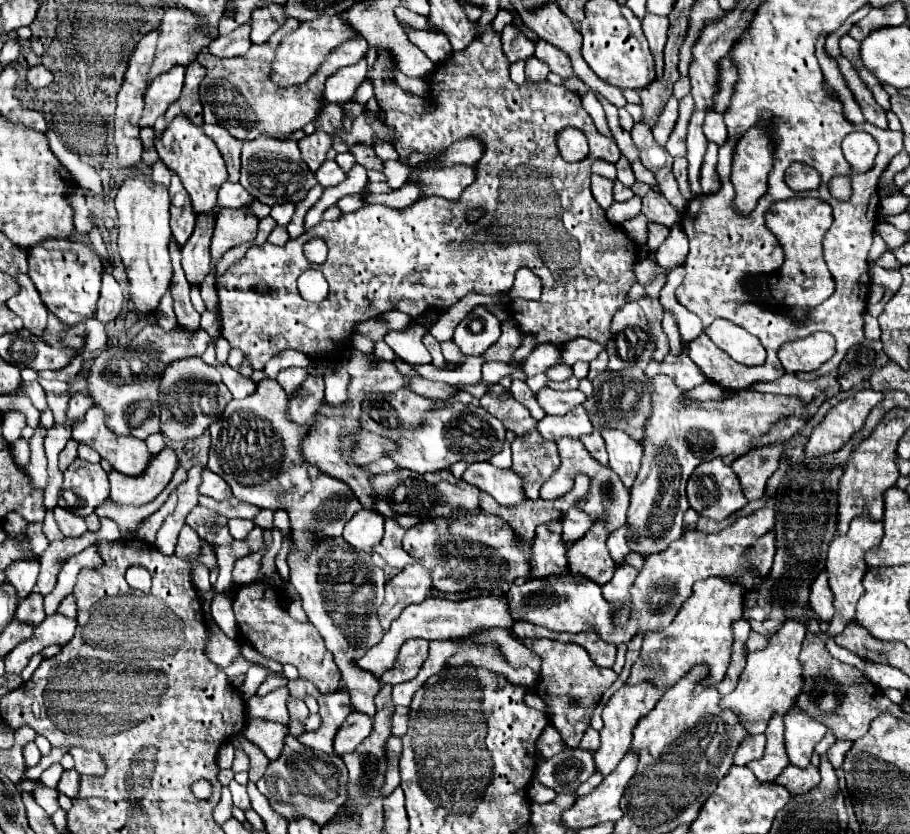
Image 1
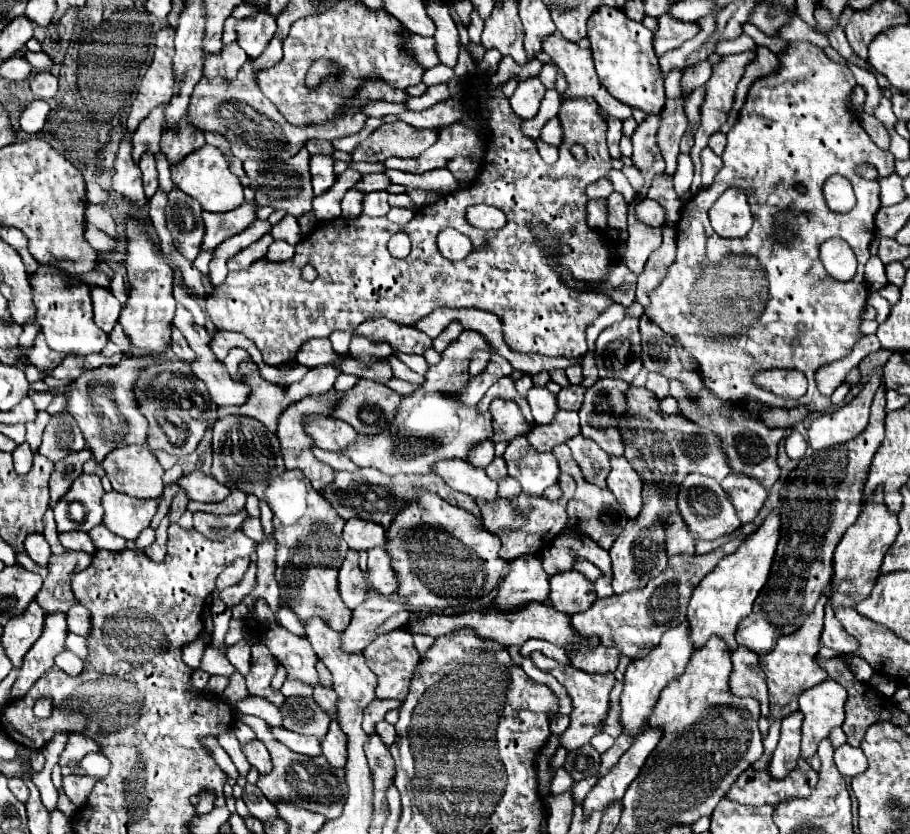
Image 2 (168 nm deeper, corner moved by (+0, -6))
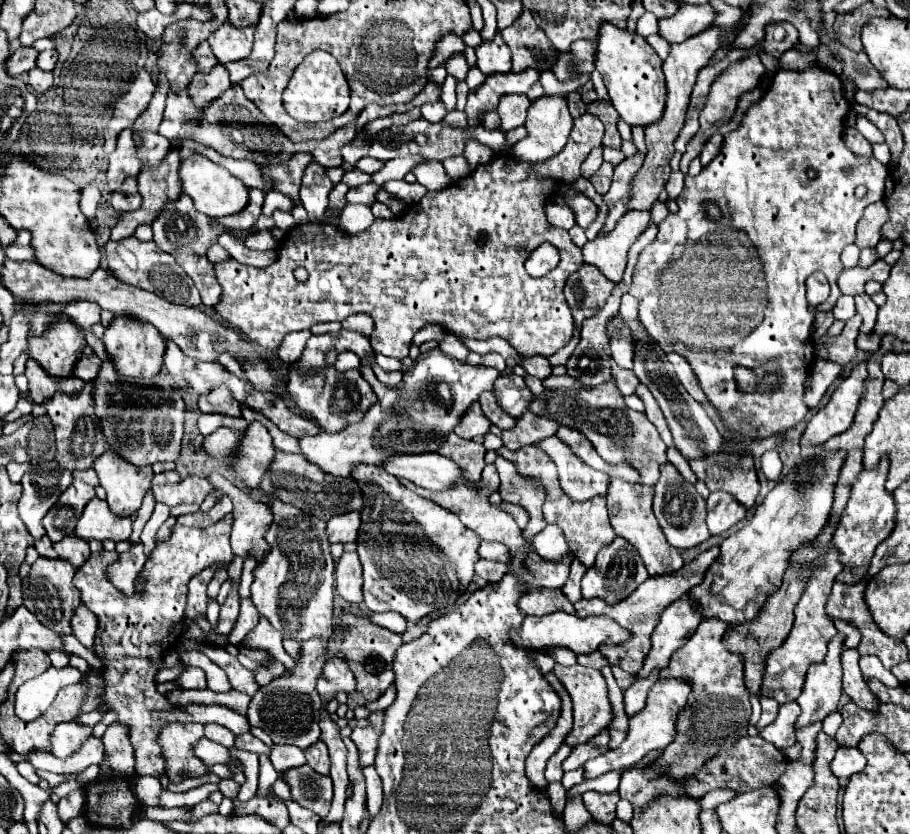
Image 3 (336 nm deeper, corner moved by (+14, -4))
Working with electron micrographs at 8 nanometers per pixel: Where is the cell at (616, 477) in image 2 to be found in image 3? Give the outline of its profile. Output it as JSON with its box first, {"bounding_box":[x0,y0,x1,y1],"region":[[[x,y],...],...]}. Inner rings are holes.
{"bounding_box":[606,480,684,576],"region":[[[612,480],[610,490],[606,494],[610,522],[612,522],[614,532],[620,538],[628,540],[638,550],[650,576],[662,576],[662,574],[676,572],[680,566],[684,566],[684,562],[682,562],[680,552],[666,542],[666,538],[658,526],[658,520],[652,512],[652,496],[654,496],[652,486],[634,486],[634,484],[628,484],[624,480]]]}

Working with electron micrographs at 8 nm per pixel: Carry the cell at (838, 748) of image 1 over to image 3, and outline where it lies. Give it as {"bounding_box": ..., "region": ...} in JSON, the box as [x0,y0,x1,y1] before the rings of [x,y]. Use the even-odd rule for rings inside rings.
{"bounding_box":[830,746,866,778],"region":[[[840,746],[836,750],[836,758],[832,760],[830,768],[838,778],[850,778],[856,772],[862,772],[866,766],[866,758],[858,748],[848,748]]]}

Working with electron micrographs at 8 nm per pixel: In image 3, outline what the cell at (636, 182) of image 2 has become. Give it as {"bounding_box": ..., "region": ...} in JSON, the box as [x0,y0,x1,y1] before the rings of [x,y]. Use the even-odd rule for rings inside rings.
{"bounding_box":[590,162,614,194],"region":[[[602,162],[600,170],[598,170],[594,176],[590,176],[590,182],[592,182],[592,186],[596,188],[598,194],[608,192],[608,188],[610,188],[610,180],[612,180],[612,168],[614,168],[612,164]]]}

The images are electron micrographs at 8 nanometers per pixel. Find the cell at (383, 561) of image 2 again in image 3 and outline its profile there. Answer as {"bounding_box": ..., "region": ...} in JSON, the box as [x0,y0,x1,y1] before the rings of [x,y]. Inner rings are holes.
{"bounding_box":[336,552,362,604],"region":[[[344,552],[336,562],[336,592],[350,604],[362,602],[362,568],[358,554]]]}

